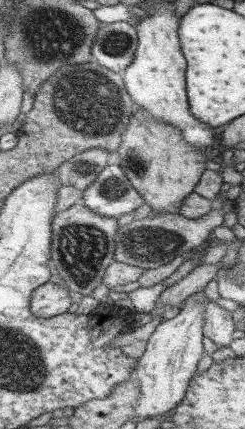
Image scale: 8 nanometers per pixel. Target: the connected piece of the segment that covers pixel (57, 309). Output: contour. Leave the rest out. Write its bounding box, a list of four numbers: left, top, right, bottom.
[32,283,74,318]

